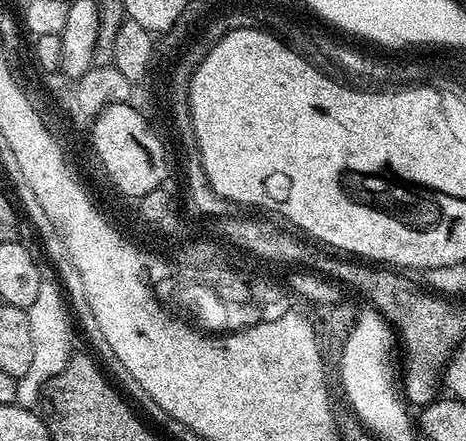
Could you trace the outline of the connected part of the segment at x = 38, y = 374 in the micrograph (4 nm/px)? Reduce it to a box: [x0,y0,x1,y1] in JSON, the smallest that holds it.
[16,278,74,409]

